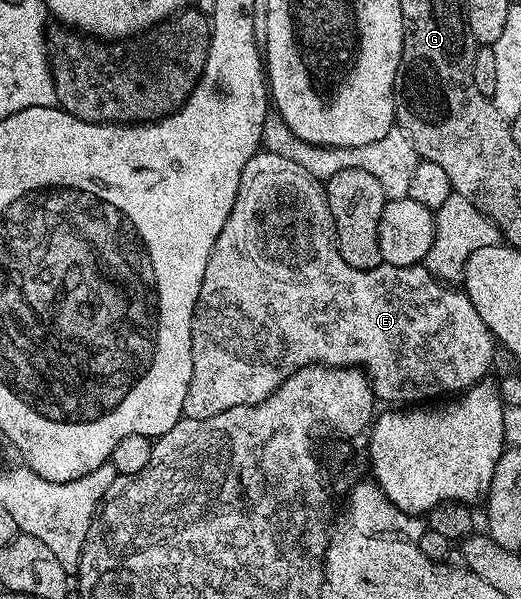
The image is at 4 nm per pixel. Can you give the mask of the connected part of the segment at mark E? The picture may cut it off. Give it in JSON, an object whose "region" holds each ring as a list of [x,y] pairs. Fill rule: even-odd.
{"region":[[[258,152],[251,156],[251,160],[247,160],[239,176],[235,202],[211,248],[207,268],[203,272],[203,284],[199,288],[199,296],[191,320],[193,367],[183,414],[186,418],[206,418],[215,416],[227,408],[254,406],[269,396],[283,380],[290,378],[296,370],[314,364],[348,366],[364,370],[365,375],[369,377],[369,383],[373,386],[374,399],[381,401],[382,398],[385,404],[421,404],[426,400],[437,400],[442,396],[453,396],[458,392],[464,392],[476,382],[482,381],[488,375],[485,373],[488,372],[489,365],[493,362],[493,346],[495,347],[493,335],[490,334],[487,324],[483,324],[479,312],[475,312],[475,304],[471,304],[464,289],[442,282],[424,264],[416,266],[382,264],[370,270],[351,268],[351,264],[347,264],[347,260],[339,256],[337,233],[333,227],[333,217],[324,185],[318,179],[312,178],[302,166],[295,164],[295,160],[287,160],[287,156],[278,154]]]}

